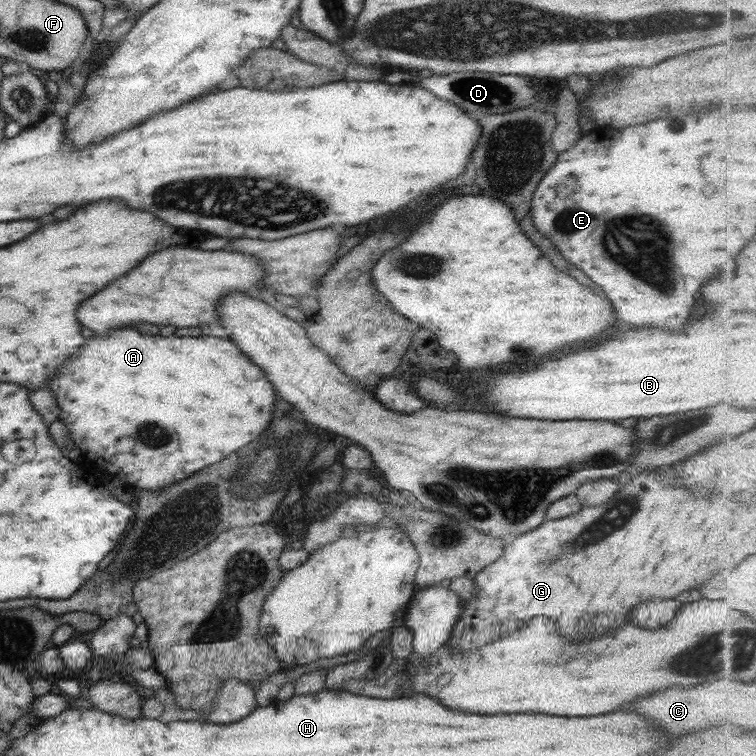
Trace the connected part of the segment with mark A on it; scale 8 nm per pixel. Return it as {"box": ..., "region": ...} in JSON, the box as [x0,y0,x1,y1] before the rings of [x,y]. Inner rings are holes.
{"box":[48,330,278,490],"region":[[[117,330],[109,334],[109,338],[91,338],[81,348],[79,356],[74,356],[71,362],[62,364],[61,372],[57,372],[55,378],[50,378],[48,388],[55,395],[55,400],[60,409],[57,419],[66,424],[75,446],[80,450],[81,457],[95,462],[99,468],[103,468],[108,477],[117,477],[123,486],[133,486],[144,490],[159,490],[179,480],[191,476],[194,472],[211,466],[225,456],[237,452],[239,448],[255,442],[265,428],[269,426],[275,410],[276,398],[278,398],[273,385],[268,381],[265,373],[253,364],[229,339],[212,337],[211,335],[198,336],[197,338],[161,338],[161,336],[141,336],[134,330]],[[121,436],[129,436],[135,440],[135,448],[129,454],[121,454],[115,450],[115,440]]]}

